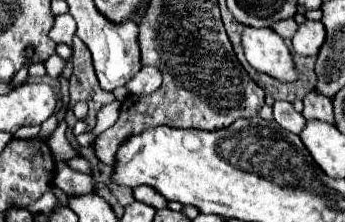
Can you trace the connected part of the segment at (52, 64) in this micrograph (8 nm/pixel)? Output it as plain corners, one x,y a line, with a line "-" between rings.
56,53
44,63
44,67
46,67
46,73
50,75
50,77
58,77
60,73
62,73
62,69
64,69
64,59
60,59

